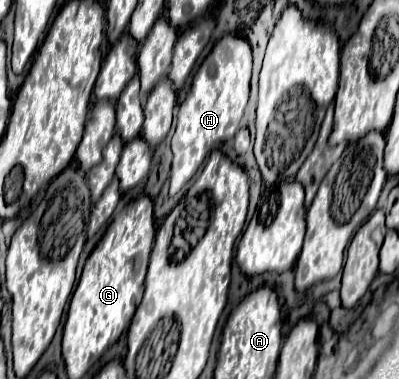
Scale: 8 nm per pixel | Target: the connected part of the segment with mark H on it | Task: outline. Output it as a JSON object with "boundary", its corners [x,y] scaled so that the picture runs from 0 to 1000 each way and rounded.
{"boundary":[[[561,92],[486,198],[481,230],[446,293],[446,325],[431,361],[431,456],[426,456],[426,515],[441,515],[501,446],[511,420],[541,388],[591,356],[602,319],[627,256],[632,203],[632,135],[622,108],[591,92]]]}

